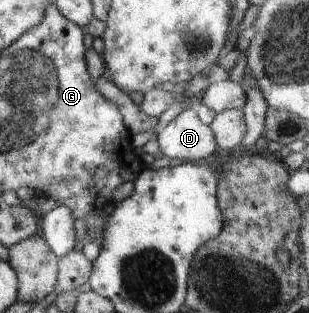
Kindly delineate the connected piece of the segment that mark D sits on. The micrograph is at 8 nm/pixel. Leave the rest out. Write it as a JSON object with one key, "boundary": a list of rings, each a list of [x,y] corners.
{"boundary":[[[186,108],[177,120],[160,129],[157,138],[162,154],[179,158],[183,162],[203,162],[215,152],[215,138],[210,125],[206,125],[193,108]]]}

